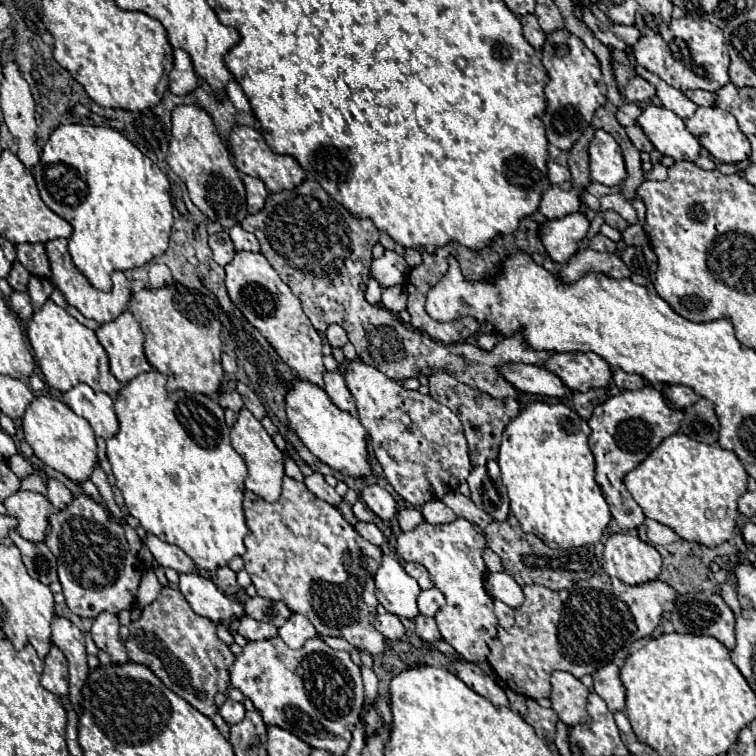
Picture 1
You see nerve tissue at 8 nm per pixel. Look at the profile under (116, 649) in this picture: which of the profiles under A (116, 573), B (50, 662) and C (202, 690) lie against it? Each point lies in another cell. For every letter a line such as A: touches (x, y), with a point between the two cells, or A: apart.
A: touches (105, 611)
B: apart
C: touches (127, 651)

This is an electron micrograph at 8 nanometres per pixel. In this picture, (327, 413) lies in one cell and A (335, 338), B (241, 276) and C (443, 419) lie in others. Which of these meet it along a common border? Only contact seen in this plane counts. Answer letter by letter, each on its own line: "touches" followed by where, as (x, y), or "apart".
A: apart
B: touches (310, 381)
C: touches (363, 427)

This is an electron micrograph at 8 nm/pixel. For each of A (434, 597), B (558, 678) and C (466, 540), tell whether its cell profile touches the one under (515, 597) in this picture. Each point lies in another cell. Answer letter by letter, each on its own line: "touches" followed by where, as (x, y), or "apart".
A: apart
B: apart
C: touches (485, 588)

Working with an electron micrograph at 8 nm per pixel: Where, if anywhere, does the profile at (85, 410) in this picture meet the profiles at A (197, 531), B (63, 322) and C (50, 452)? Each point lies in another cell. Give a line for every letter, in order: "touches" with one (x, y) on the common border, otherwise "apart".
A: touches (117, 430)
B: touches (90, 387)
C: touches (89, 425)

